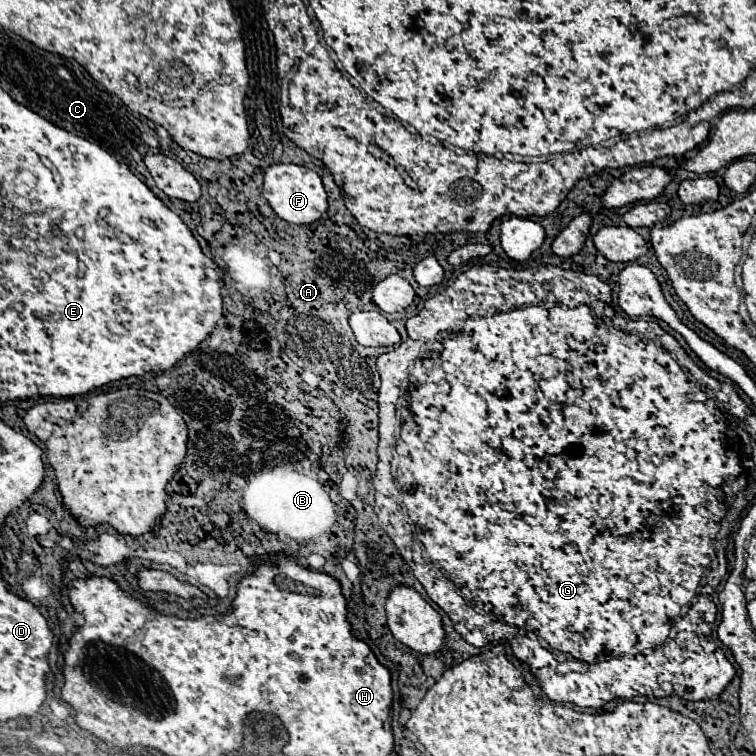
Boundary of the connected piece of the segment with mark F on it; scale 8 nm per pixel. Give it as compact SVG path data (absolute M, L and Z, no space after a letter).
M274 164L264 172L264 190L262 196L270 202L272 210L286 222L292 224L312 224L316 222L328 208L328 196L322 186L320 176L306 168L296 164Z

